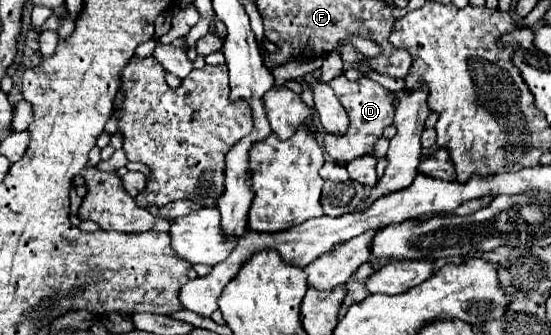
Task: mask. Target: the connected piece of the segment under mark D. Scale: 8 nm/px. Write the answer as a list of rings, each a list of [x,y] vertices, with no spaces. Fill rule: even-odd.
[[[343,74],[329,82],[329,86],[333,89],[335,95],[341,101],[341,105],[345,107],[347,115],[349,115],[349,129],[345,135],[337,137],[333,133],[325,133],[323,135],[323,149],[329,157],[337,159],[337,161],[353,161],[361,155],[369,155],[377,143],[377,139],[383,135],[383,129],[387,125],[393,123],[393,95],[381,87],[379,83],[371,81],[369,77],[361,77],[357,81],[349,81]]]

